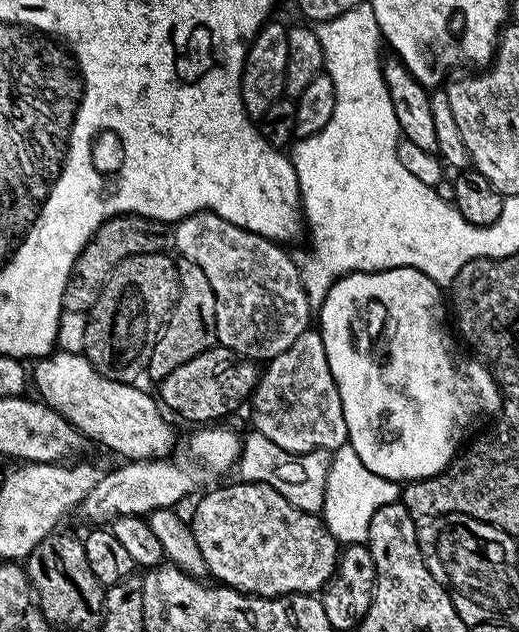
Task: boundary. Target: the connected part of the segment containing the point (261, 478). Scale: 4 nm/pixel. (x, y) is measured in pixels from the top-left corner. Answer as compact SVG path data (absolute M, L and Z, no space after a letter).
M250 430L248 434L249 436L247 434L244 436L241 444L240 478L247 483L271 485L271 489L283 493L283 497L287 497L287 501L291 501L291 505L299 508L300 511L320 512L325 500L330 452L312 451L302 455L293 455L289 451L279 449L279 445L275 445L275 441L269 441L267 437L263 437L263 433Z

